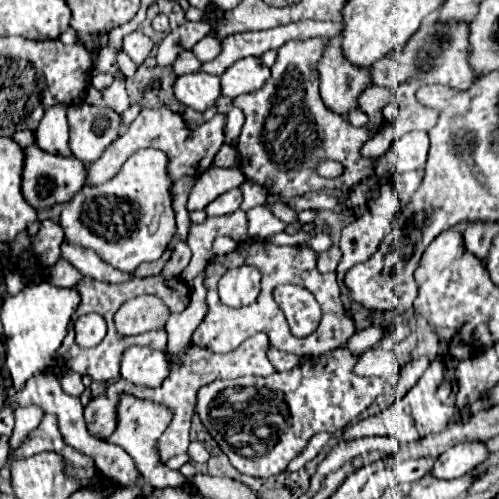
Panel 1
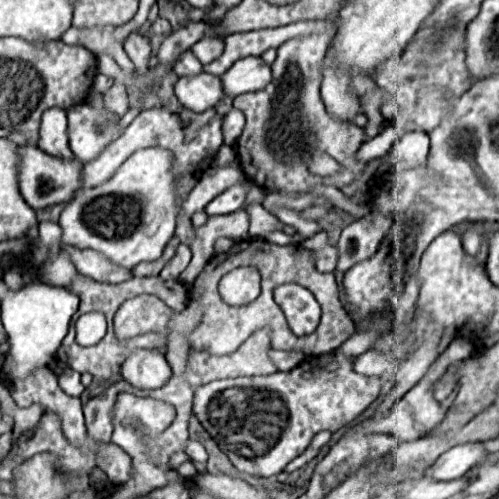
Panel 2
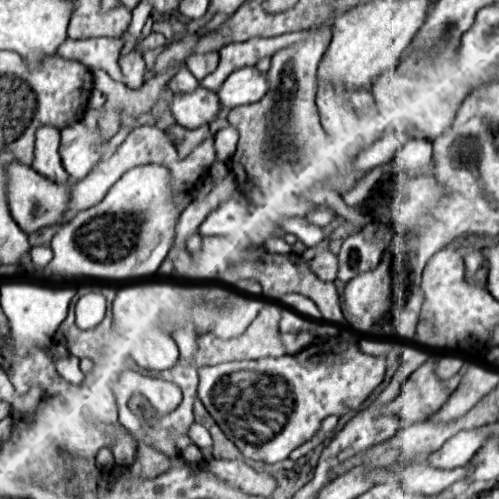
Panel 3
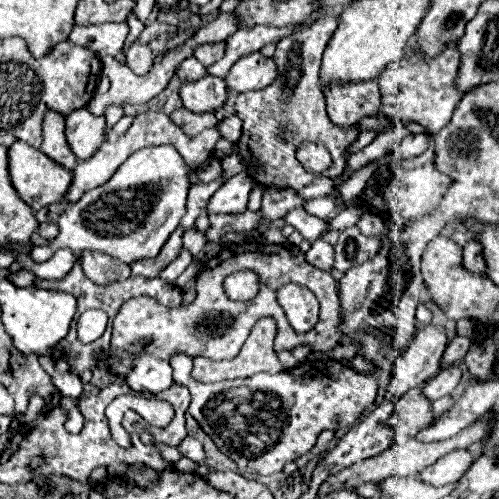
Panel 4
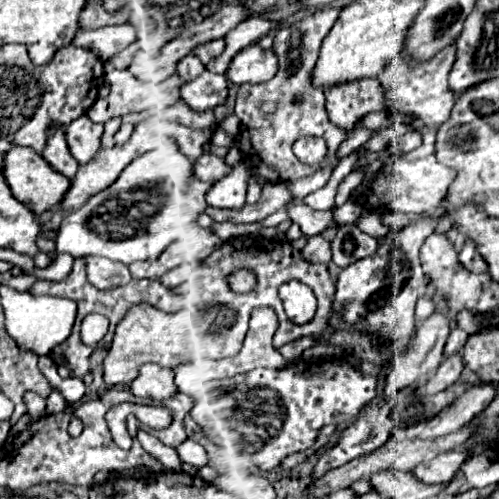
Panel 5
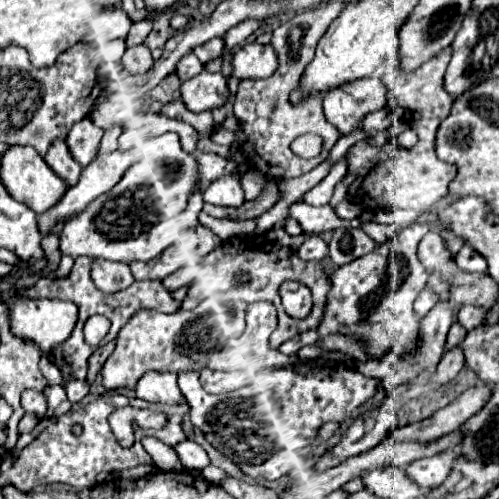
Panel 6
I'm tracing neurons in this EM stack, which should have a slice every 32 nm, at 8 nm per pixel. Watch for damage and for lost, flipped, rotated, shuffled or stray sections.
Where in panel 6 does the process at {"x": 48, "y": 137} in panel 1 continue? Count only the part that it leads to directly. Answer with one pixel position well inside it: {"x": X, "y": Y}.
{"x": 59, "y": 159}

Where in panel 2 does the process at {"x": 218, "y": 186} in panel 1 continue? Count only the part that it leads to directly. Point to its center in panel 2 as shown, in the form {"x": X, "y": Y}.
{"x": 222, "y": 178}

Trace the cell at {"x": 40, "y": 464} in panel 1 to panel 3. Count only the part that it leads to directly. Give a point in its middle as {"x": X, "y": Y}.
{"x": 49, "y": 467}

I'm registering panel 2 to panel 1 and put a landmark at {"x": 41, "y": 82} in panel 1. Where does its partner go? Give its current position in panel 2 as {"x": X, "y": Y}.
{"x": 41, "y": 82}

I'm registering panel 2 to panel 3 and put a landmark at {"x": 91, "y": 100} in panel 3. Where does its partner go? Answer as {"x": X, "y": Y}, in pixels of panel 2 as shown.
{"x": 97, "y": 85}

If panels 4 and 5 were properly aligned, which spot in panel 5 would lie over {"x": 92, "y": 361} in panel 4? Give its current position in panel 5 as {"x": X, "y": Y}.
{"x": 93, "y": 366}

